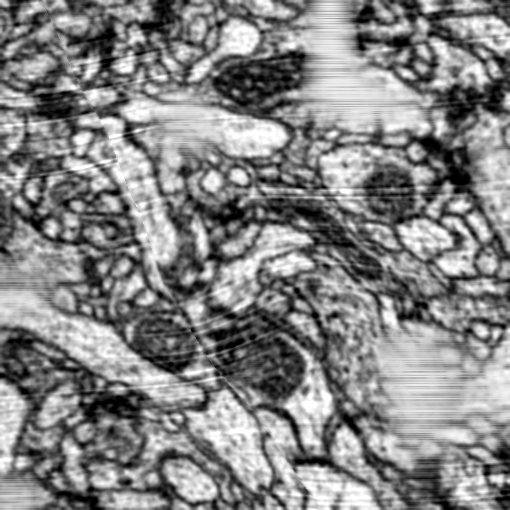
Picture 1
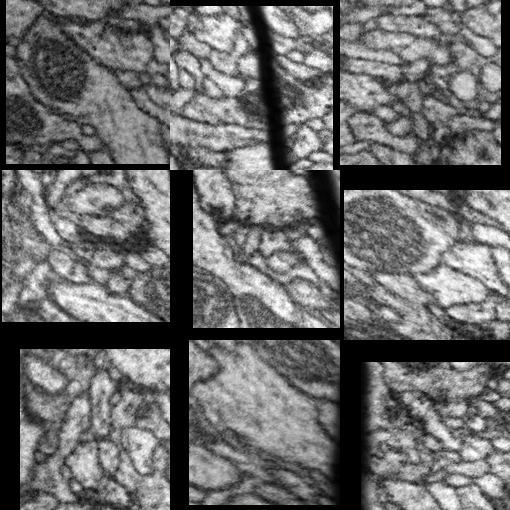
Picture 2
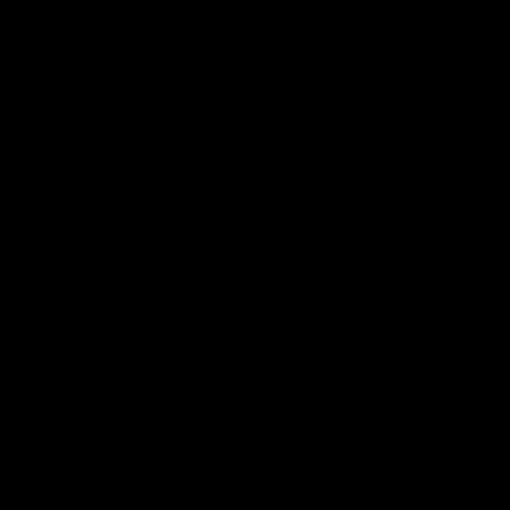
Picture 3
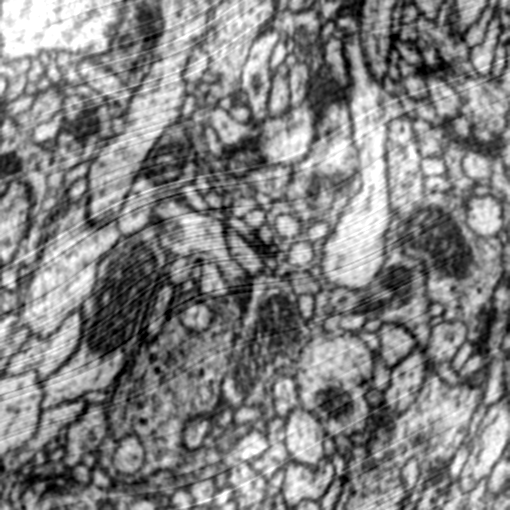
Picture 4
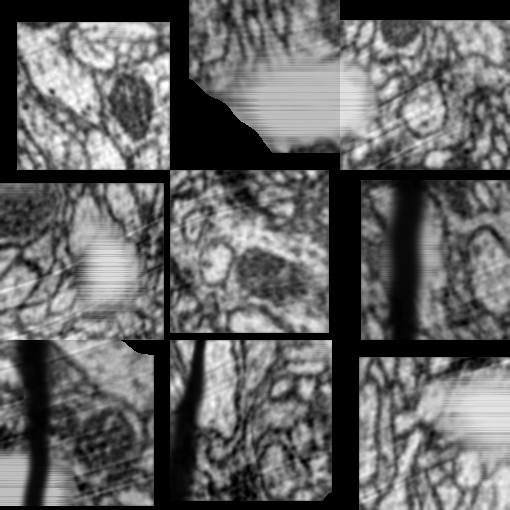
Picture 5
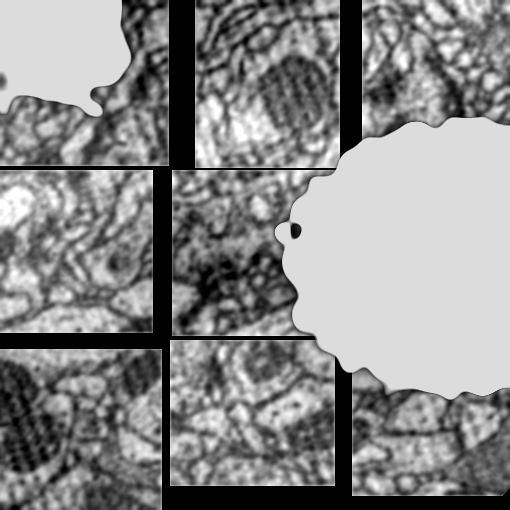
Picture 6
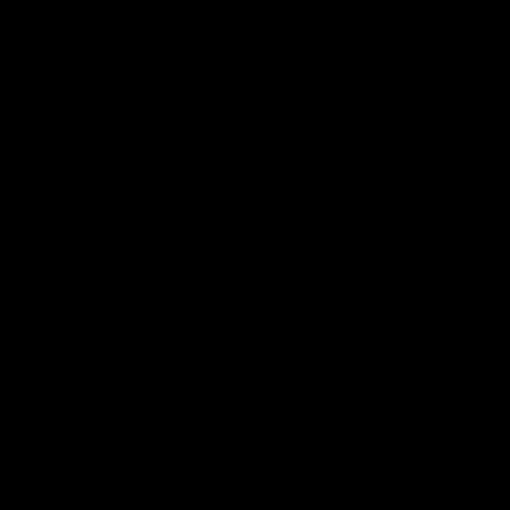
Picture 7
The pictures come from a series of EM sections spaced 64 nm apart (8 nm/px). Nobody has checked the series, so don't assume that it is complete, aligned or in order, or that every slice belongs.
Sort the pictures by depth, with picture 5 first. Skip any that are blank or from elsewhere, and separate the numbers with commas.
5, 6, 2, 1, 4

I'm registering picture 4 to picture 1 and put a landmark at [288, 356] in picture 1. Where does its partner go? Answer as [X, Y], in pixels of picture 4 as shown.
[131, 316]

